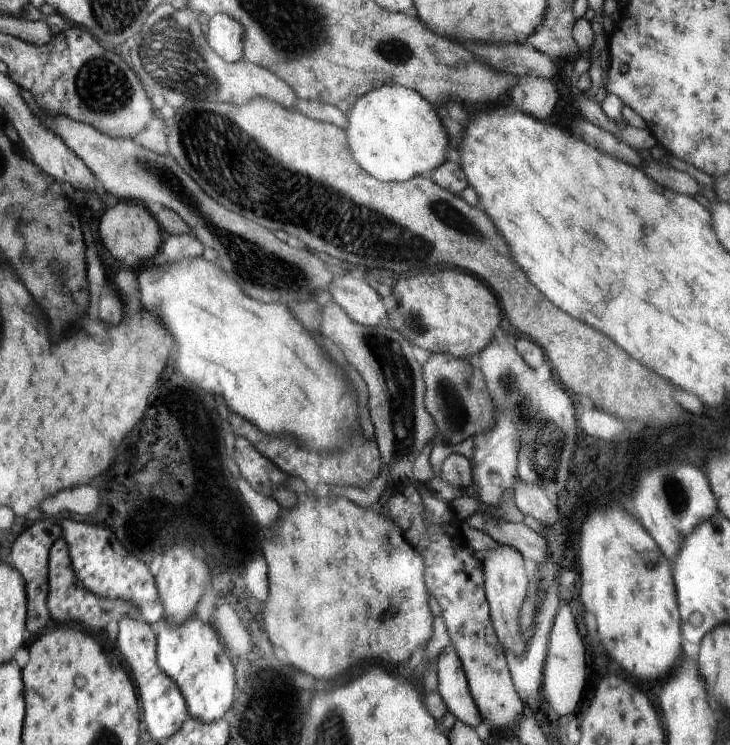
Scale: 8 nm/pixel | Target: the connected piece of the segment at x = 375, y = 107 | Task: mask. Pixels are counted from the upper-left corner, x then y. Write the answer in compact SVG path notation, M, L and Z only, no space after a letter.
M398 84L375 88L361 96L346 114L351 155L376 180L406 182L412 177L430 177L452 157L449 134L435 105L415 90Z

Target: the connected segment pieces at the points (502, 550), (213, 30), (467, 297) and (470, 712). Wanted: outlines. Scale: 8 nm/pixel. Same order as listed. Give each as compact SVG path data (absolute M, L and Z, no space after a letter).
M502 545L499 548L479 554L484 569L485 595L489 604L494 632L511 659L520 659L525 652L526 642L522 640L518 612L526 598L528 580L523 556L514 547Z
M216 13L210 17L204 30L210 48L220 58L229 63L244 60L243 39L245 34L239 22L224 13Z
M440 270L434 274L424 274L408 280L400 280L393 286L392 308L389 320L414 346L428 352L448 353L459 359L474 360L495 339L494 331L500 324L500 303L494 292L478 278L458 272L458 270Z
M448 645L437 658L439 693L449 710L456 718L476 728L481 722L481 715L470 694L466 675L456 649Z

